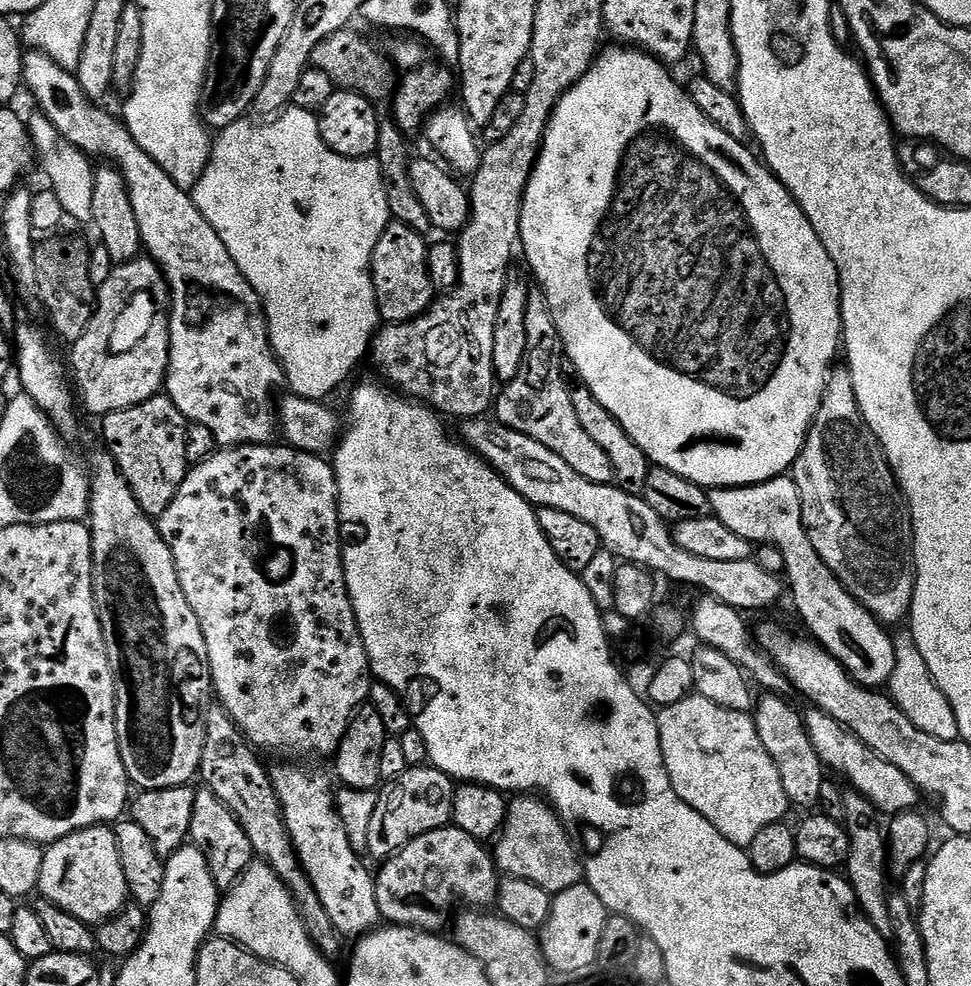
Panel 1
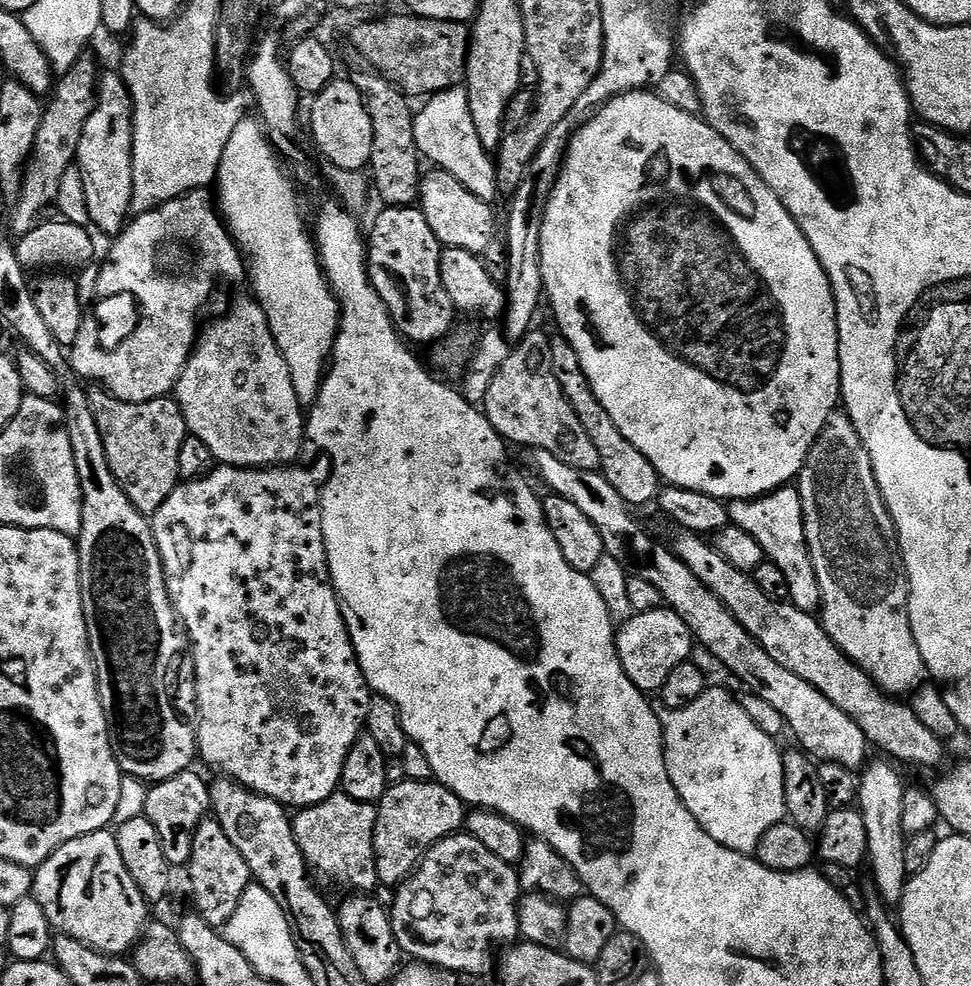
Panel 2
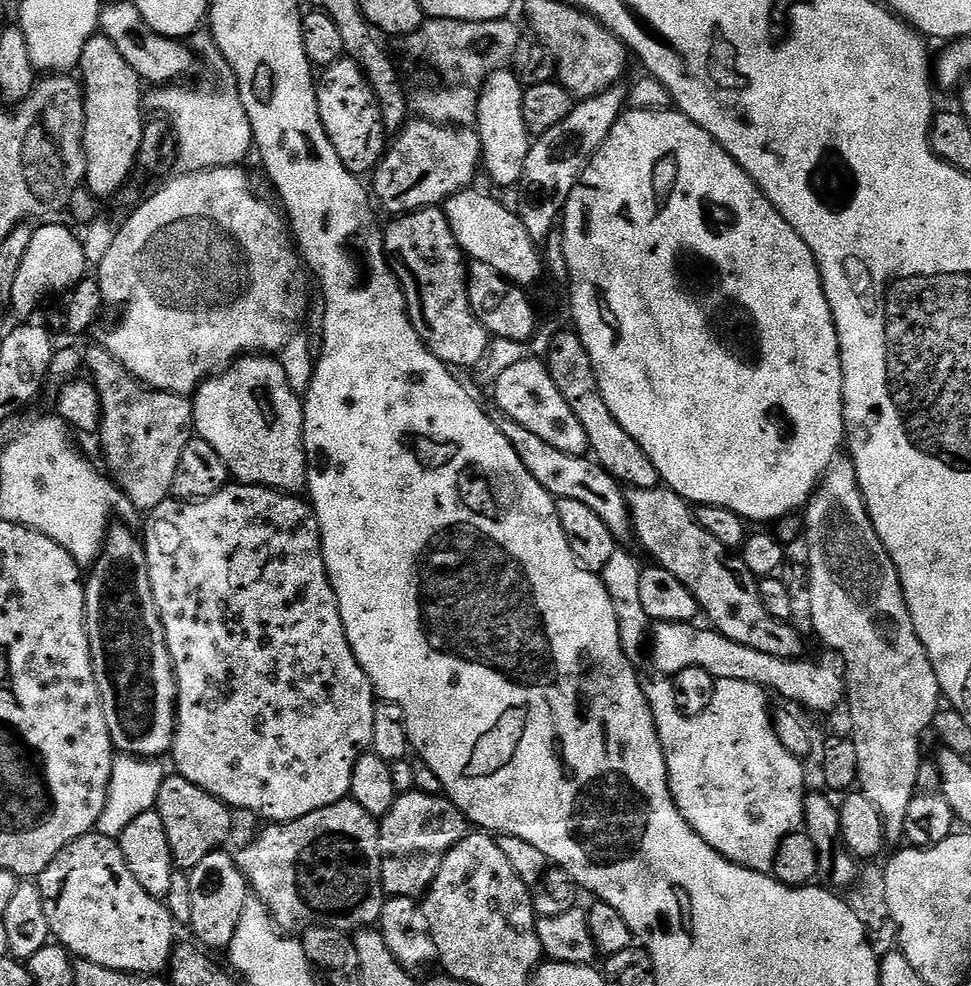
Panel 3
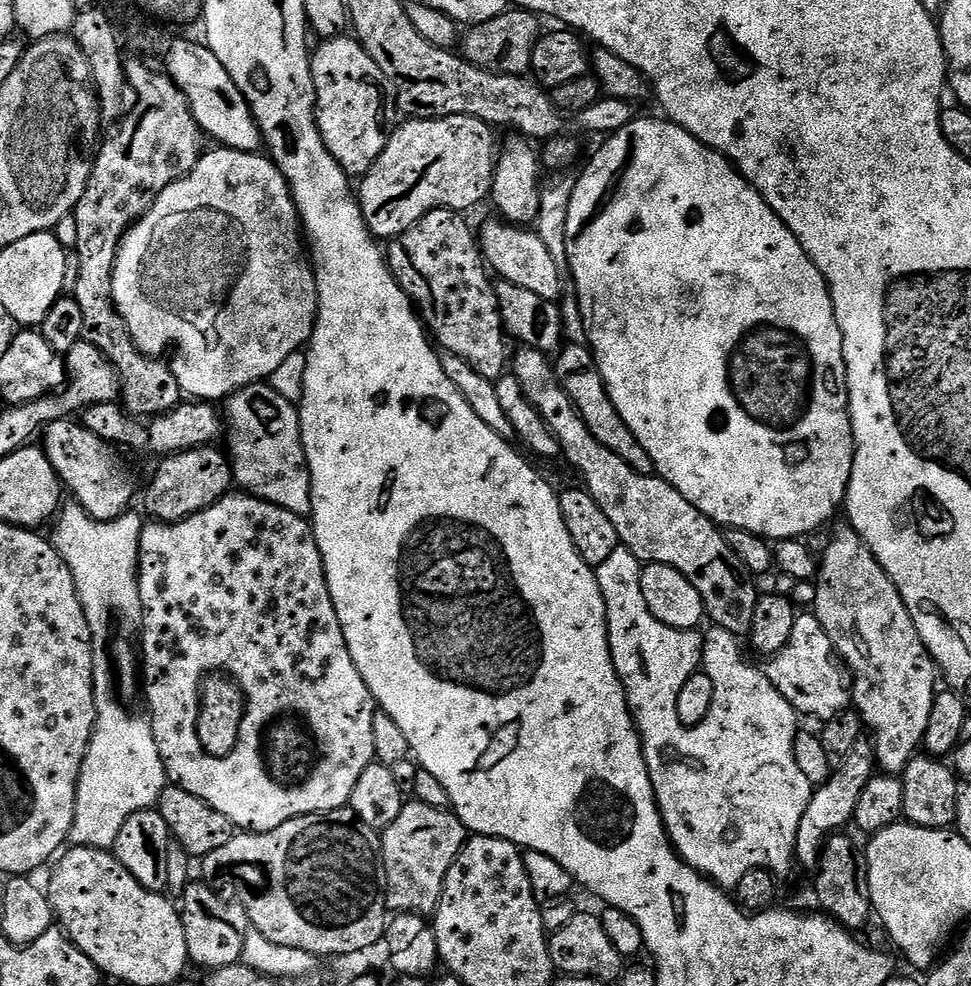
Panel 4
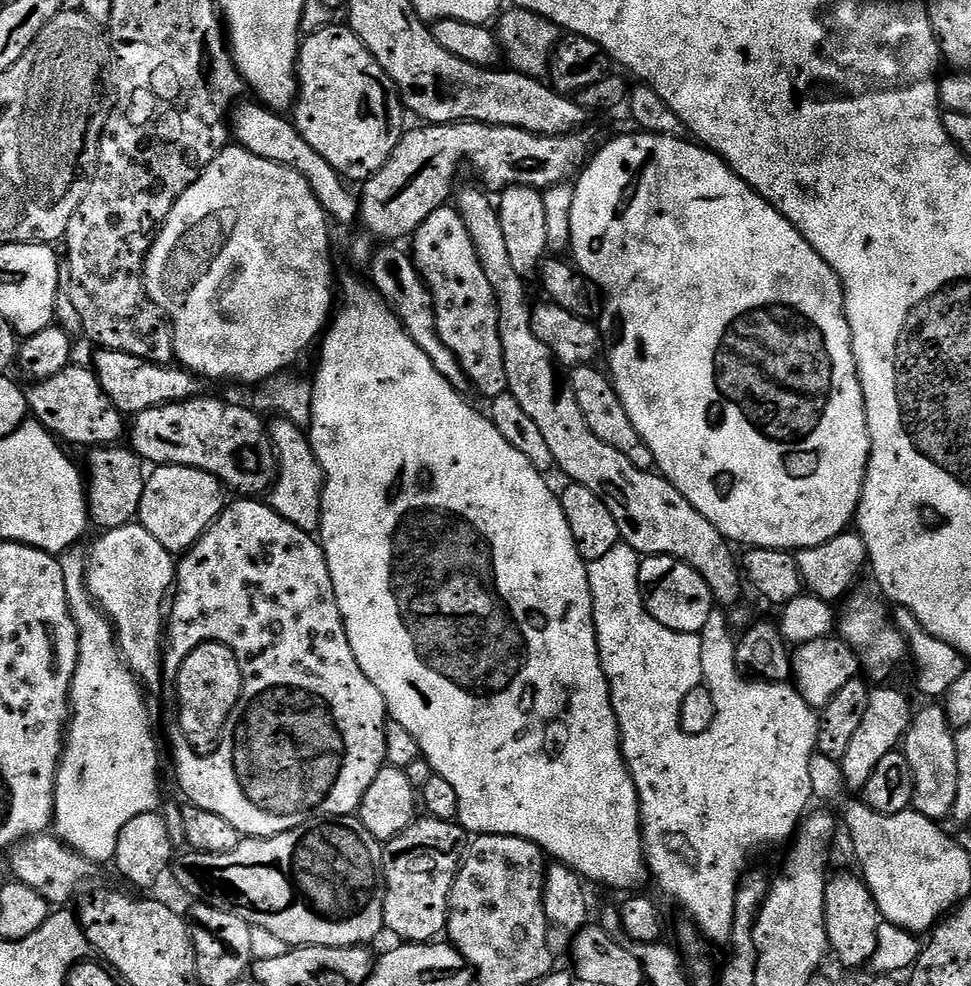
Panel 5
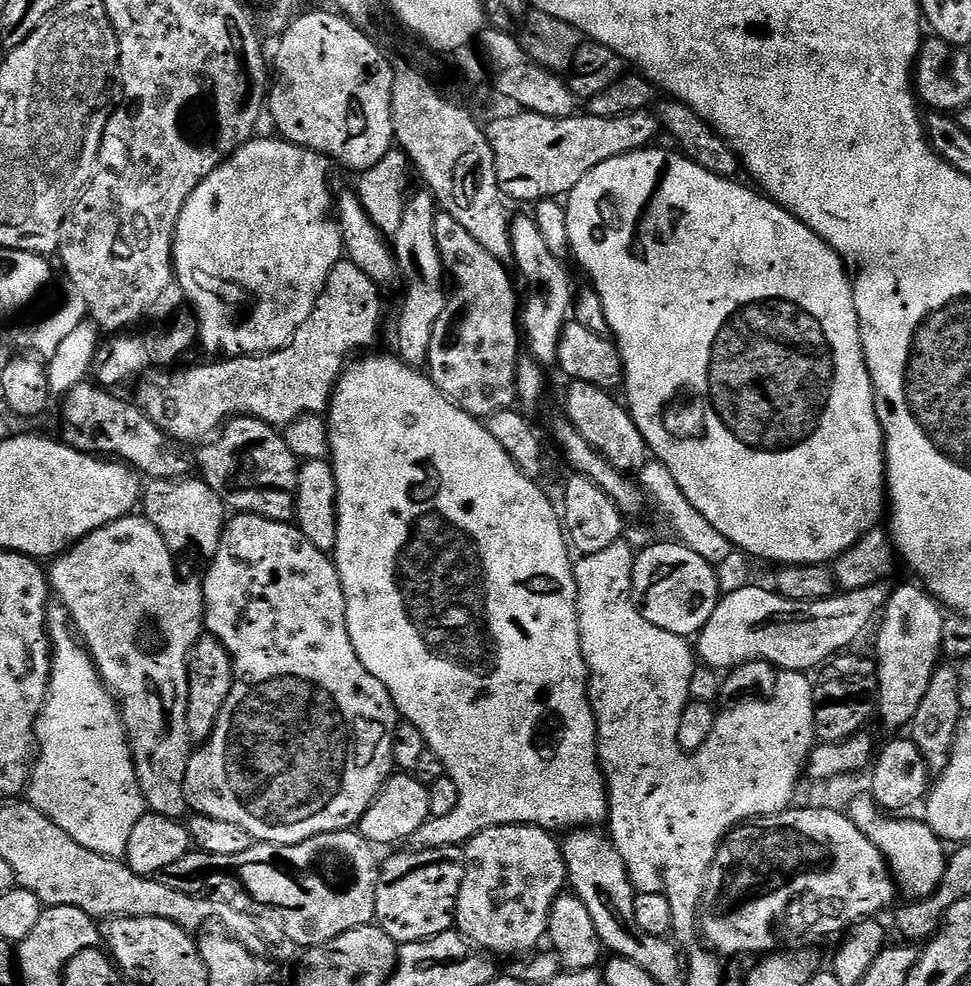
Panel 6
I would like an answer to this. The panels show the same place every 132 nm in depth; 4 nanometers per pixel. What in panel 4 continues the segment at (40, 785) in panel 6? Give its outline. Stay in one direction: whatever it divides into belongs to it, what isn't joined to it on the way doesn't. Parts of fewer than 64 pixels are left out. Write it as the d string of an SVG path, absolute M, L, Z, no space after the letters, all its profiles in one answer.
M65 503L55 517L56 533L51 533L50 539L74 578L86 622L92 631L92 685L96 688L96 729L92 731L92 741L80 775L70 840L81 848L112 850L126 818L130 818L130 814L155 809L166 787L164 763L162 754L158 754L158 742L154 742L151 719L131 716L122 705L116 704L114 669L109 653L105 651L113 639L112 620L119 616L128 620L131 616L141 615L138 569L140 535L146 520L136 510L129 510L117 520L96 521L82 505L69 503Z

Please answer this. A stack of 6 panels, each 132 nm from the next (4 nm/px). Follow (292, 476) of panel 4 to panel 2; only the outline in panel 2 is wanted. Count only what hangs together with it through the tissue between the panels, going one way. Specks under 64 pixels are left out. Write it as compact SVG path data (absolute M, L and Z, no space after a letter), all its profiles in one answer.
M251 295L234 301L228 316L214 321L205 332L203 329L197 335L192 355L188 357L186 366L180 375L180 380L176 383L174 399L180 403L180 409L184 415L189 433L202 438L202 442L206 442L210 454L214 454L217 465L229 468L275 468L277 466L292 466L299 461L296 459L300 456L300 443L305 443L306 440L306 412L298 402L298 394L294 394L294 378L290 378L290 366L286 366L286 358L282 358L282 350L278 350L278 342L274 342L270 322L266 318L262 306L257 304Z

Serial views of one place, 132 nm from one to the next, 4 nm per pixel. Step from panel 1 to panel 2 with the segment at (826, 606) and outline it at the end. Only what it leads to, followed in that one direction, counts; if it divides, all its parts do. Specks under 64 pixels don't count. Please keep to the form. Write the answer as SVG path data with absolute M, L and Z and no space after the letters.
M799 487L778 488L764 496L757 496L755 500L733 500L728 504L728 518L731 523L737 524L742 530L746 530L746 534L750 534L754 538L754 542L758 542L758 546L762 546L765 557L774 566L778 566L778 570L782 570L782 574L786 574L788 600L791 604L803 612L815 613L820 607L820 587L818 586L818 574L814 570L814 562L806 542L804 511L802 510Z

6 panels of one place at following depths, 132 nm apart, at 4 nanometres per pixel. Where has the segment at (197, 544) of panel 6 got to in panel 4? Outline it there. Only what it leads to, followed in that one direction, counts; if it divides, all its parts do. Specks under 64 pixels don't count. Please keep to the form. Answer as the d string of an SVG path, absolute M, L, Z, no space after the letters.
M216 446L191 448L185 452L176 452L173 456L163 457L148 484L148 493L144 496L145 502L148 503L147 515L166 524L176 524L206 510L214 502L229 495L234 484L232 462L218 449Z

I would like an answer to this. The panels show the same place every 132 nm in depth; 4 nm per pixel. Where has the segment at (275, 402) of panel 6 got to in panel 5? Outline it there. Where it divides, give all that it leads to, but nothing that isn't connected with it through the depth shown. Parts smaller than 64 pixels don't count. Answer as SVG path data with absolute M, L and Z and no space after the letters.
M101 348L95 353L94 371L100 378L106 398L110 398L116 409L125 414L135 414L179 400L190 400L202 392L201 377L183 366L146 362L142 358L134 358L134 354L122 354L109 348Z

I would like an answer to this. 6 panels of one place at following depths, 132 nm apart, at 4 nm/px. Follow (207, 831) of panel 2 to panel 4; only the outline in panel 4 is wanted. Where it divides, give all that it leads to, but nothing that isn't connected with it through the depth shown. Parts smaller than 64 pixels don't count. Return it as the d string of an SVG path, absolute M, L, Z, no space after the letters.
M208 882L189 883L182 893L184 908L179 909L180 921L186 930L186 946L188 958L193 965L203 970L225 968L231 964L238 964L244 958L244 943L246 934L250 931L248 915L238 902L227 904L213 885Z

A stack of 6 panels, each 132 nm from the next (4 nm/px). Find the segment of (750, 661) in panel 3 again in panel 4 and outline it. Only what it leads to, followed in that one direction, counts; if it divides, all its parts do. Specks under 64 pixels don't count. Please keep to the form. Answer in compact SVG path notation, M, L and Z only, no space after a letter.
M802 612L797 615L790 642L780 652L769 657L765 664L767 666L762 670L765 676L799 715L823 722L849 709L850 673L815 613Z

